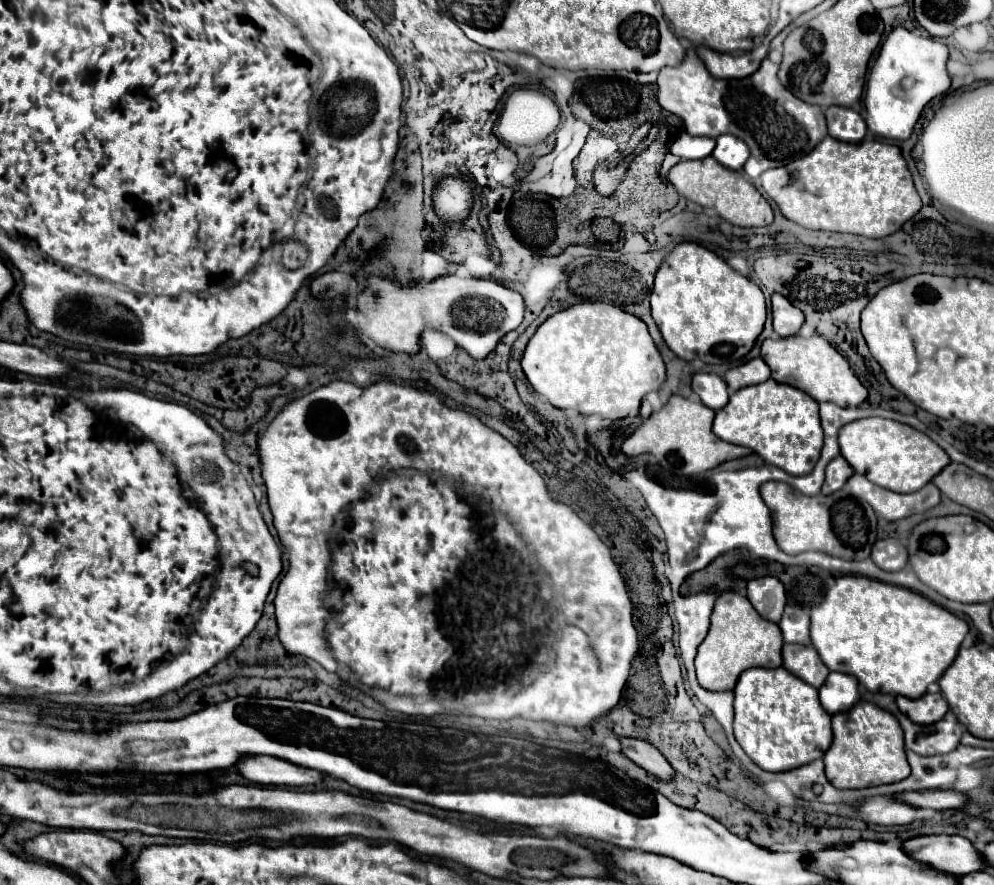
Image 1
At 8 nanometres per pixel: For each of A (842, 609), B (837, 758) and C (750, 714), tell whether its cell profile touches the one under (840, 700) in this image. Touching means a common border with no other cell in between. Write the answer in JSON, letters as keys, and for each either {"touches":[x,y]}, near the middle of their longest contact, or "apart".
{"A":{"touches":[848,674]},"B":{"touches":[848,709]},"C":{"touches":[822,705]}}

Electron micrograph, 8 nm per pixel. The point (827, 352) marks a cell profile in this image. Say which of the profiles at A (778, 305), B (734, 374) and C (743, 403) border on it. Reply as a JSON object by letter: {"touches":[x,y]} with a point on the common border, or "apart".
{"A":{"touches":[787,336]},"B":{"touches":[765,362]},"C":{"touches":[798,388]}}

